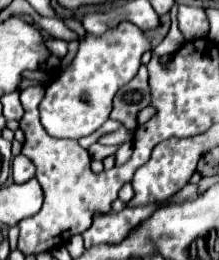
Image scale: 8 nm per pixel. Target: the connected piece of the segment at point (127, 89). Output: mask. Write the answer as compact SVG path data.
M147 65L139 67L139 73L119 89L113 101L111 119L121 121L127 129L137 127L137 113L149 105L149 85L147 85Z

